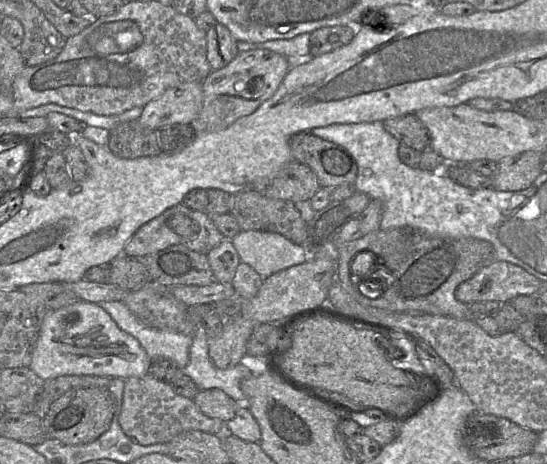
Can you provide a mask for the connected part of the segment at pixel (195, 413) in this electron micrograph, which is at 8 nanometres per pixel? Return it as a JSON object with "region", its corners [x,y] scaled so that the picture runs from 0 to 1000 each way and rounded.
{"region":[[[272,806],[229,817],[218,916],[227,933],[258,959],[303,955],[344,927],[362,927],[399,940],[404,948],[424,938],[413,909],[373,894],[351,860],[324,849],[309,823]]]}

